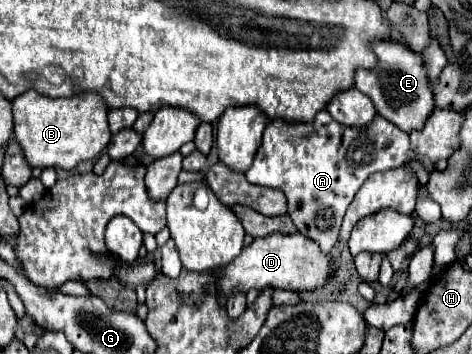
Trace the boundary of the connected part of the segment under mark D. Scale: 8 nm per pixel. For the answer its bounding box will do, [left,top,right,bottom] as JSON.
[215,233,335,295]

